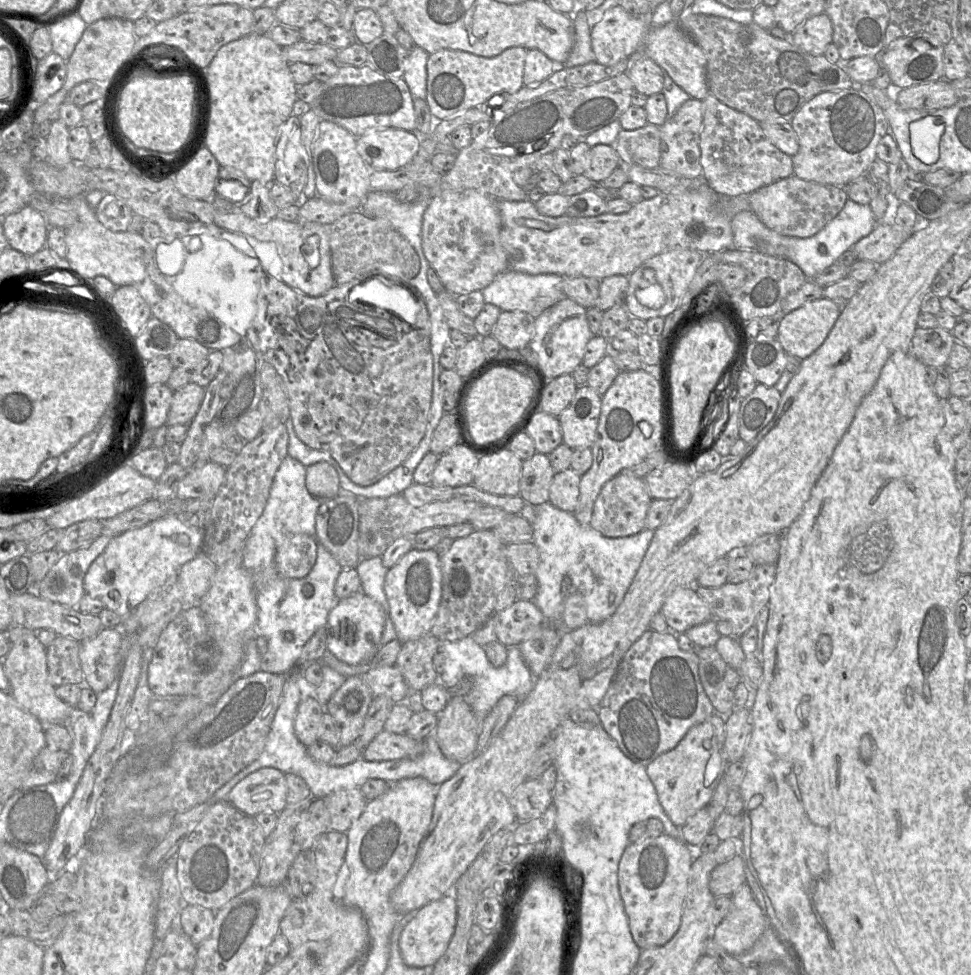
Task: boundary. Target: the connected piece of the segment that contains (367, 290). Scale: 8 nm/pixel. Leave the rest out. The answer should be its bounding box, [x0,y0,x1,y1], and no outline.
[353,279,427,322]

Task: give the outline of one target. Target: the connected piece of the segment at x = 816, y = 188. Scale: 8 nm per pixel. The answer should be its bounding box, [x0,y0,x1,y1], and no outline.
[749,175,848,238]

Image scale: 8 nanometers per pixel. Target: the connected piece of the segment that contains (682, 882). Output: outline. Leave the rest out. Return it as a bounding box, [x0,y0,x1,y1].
[618,833,695,950]

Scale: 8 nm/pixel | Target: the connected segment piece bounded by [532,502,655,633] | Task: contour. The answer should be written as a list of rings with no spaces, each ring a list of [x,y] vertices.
[[[550,502],[535,506],[535,510],[536,517],[532,524],[534,529],[533,543],[538,548],[540,563],[535,571],[538,591],[534,598],[534,603],[543,613],[546,623],[556,627],[560,633],[567,630],[564,629],[562,621],[563,600],[561,584],[564,576],[568,576],[571,579],[575,592],[583,596],[590,623],[601,623],[611,617],[622,603],[651,543],[655,530],[645,528],[632,536],[609,538],[603,536],[591,526],[581,525],[573,513],[560,510]]]

